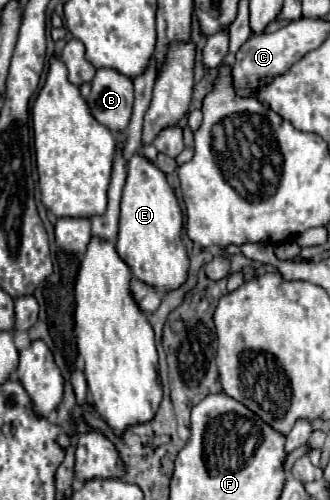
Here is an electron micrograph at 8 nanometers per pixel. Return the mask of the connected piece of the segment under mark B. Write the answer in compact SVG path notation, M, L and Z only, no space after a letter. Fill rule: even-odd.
M104 68L96 72L86 104L90 108L90 114L102 126L106 126L110 132L126 130L132 114L132 102L134 88L130 78Z

